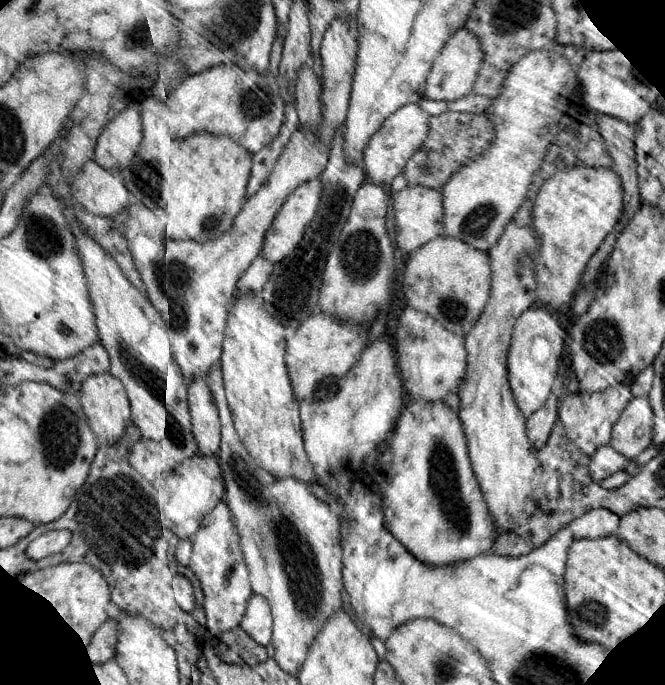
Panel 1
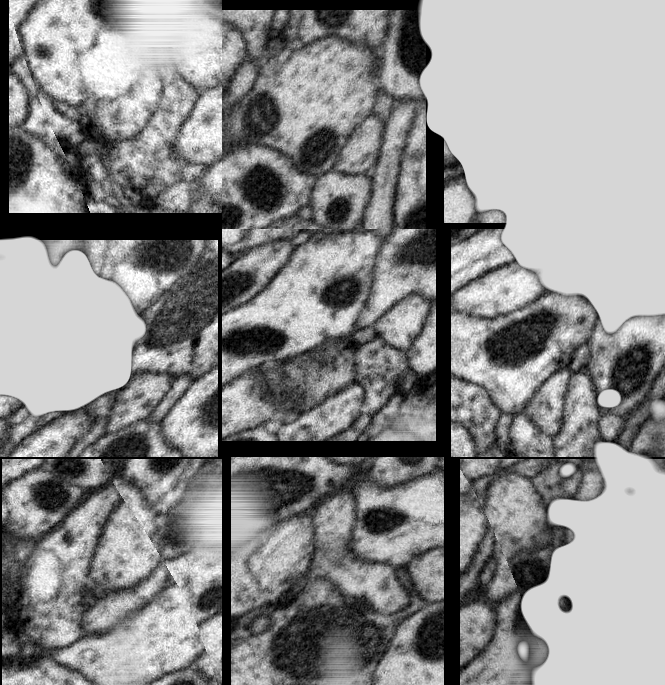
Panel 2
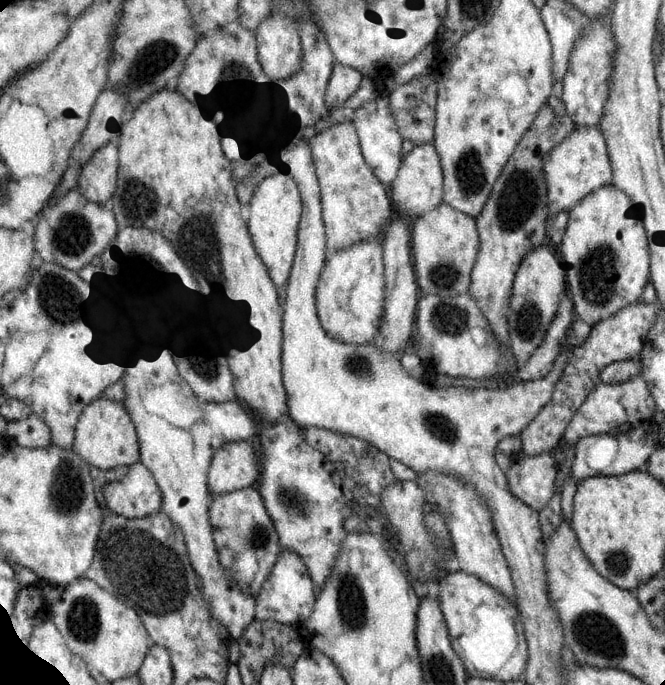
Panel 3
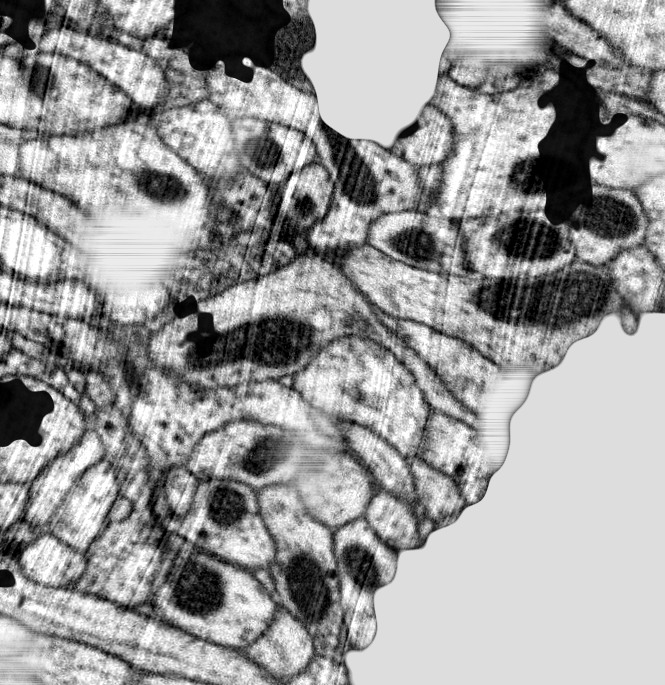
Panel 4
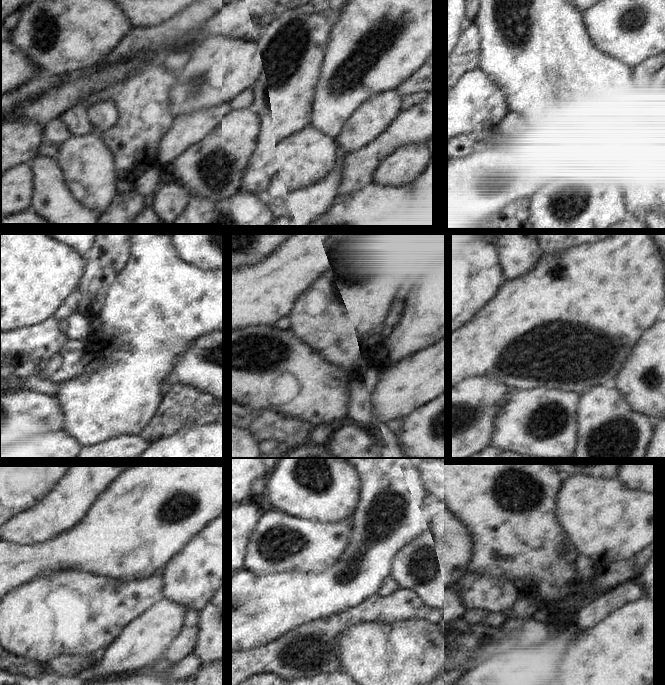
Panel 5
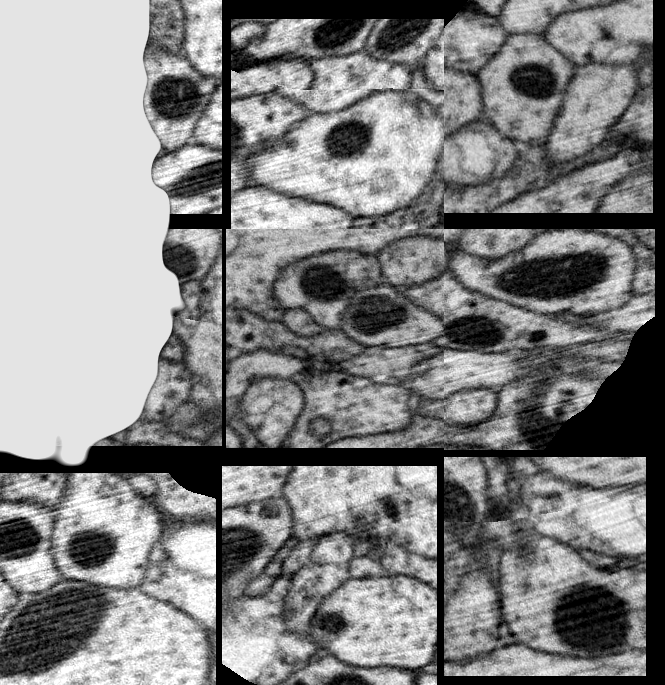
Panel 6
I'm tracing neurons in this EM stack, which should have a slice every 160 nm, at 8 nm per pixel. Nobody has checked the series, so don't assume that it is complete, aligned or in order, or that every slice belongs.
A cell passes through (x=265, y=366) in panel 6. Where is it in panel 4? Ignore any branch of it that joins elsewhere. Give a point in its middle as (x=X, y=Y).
(x=49, y=489)

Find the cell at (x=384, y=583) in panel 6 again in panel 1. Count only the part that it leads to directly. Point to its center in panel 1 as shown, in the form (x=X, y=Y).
(x=615, y=592)

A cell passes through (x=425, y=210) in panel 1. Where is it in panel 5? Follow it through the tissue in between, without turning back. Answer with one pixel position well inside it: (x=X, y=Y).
(x=368, y=124)

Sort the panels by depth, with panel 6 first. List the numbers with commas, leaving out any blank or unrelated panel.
6, 5, 4, 3, 2, 1

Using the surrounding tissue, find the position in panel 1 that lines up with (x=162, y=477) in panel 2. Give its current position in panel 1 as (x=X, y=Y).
(x=348, y=260)

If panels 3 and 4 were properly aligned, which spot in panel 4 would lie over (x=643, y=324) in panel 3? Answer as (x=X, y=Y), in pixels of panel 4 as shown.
(x=114, y=577)

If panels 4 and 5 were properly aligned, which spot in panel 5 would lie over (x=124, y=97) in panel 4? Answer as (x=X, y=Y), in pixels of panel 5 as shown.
(x=137, y=619)

